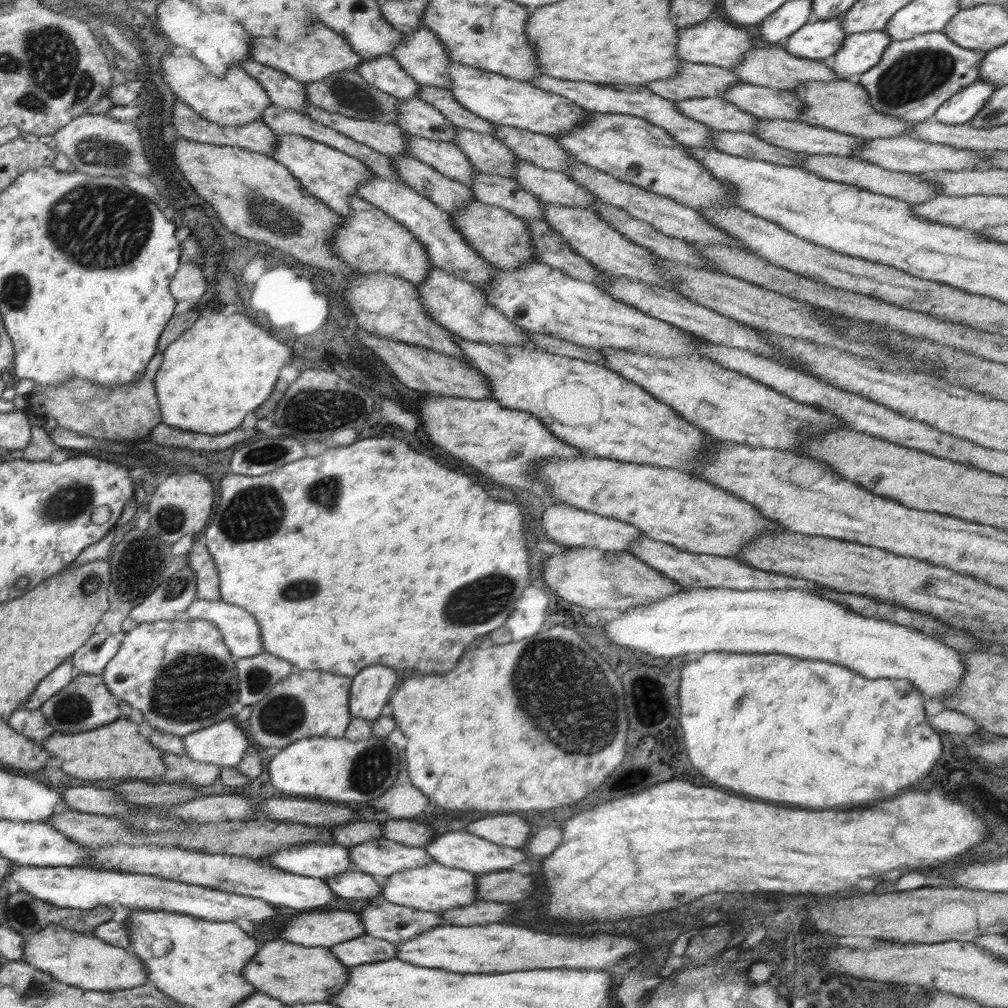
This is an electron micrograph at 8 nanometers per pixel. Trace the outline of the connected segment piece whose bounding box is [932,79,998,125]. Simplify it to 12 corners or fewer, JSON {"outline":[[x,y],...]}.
{"outline":[[977,79],[943,102],[932,119],[964,124],[998,86]]}

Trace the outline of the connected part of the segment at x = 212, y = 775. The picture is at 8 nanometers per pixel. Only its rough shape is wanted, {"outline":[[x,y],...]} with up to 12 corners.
{"outline":[[165,751],[170,770],[184,772],[189,784],[218,782],[220,765],[200,763]]}

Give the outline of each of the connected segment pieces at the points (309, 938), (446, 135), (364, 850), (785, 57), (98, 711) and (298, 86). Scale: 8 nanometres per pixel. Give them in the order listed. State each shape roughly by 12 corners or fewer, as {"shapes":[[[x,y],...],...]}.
{"shapes":[[[358,912],[293,915],[276,938],[331,947],[364,934]],[[416,97],[400,100],[395,124],[407,134],[451,142],[464,129]],[[382,836],[348,847],[353,871],[386,879],[434,863]],[[781,48],[745,52],[731,71],[787,91],[839,79],[822,60]],[[102,674],[78,675],[42,706],[60,734],[122,714]],[[252,59],[239,66],[272,105],[305,114],[305,83]]]}

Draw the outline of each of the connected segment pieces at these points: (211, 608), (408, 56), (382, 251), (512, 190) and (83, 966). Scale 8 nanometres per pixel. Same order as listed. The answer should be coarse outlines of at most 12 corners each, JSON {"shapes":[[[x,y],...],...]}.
{"shapes":[[[220,600],[192,602],[179,618],[204,619],[237,658],[263,653],[256,619]],[[426,27],[392,58],[416,81],[451,90],[448,51]],[[360,197],[332,251],[360,274],[414,285],[434,265],[405,226]],[[479,171],[468,187],[480,202],[545,220],[544,202],[513,178]],[[47,926],[25,937],[23,961],[84,990],[142,985],[131,949]]]}

